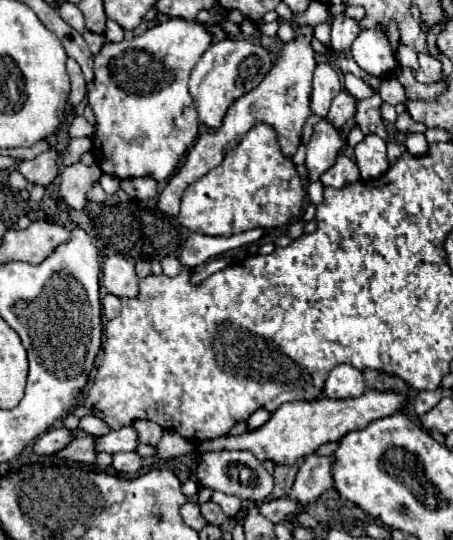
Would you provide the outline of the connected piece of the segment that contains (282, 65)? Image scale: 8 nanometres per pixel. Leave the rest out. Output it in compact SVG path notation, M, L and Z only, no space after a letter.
M299 26L297 28L297 40L287 42L281 50L281 56L277 58L277 62L273 64L273 68L269 70L269 74L265 76L265 80L251 92L247 92L245 96L241 96L237 102L233 102L233 106L227 110L225 118L223 118L223 126L217 130L207 130L203 132L195 146L187 152L185 164L177 170L177 174L173 174L173 178L167 182L167 186L161 190L159 200L157 200L157 208L175 218L179 214L179 202L181 202L181 194L183 190L199 180L201 176L205 176L211 168L221 164L221 158L225 158L225 154L235 148L235 144L241 142L241 138L249 132L249 128L253 128L259 122L271 124L277 130L279 136L279 144L285 156L293 156L297 152L297 146L301 142L301 132L303 132L303 124L305 120L311 116L309 110L309 94L311 94L311 78L313 78L313 70L317 66L315 62L315 52L309 46L309 40L313 38L313 30L309 26Z

